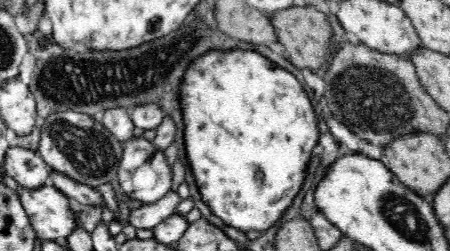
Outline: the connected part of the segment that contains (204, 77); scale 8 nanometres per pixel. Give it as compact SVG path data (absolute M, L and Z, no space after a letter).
M240 46L231 47L231 49L209 49L189 63L183 79L179 81L177 90L174 91L174 99L177 100L177 113L181 116L182 156L186 159L185 165L189 166L193 173L195 178L193 183L197 184L197 191L203 203L213 212L213 215L219 217L227 225L242 229L244 232L260 231L267 229L269 225L274 225L293 203L304 181L311 150L318 144L318 114L313 101L307 96L307 92L297 80L296 75L269 61L255 49L241 49Z

